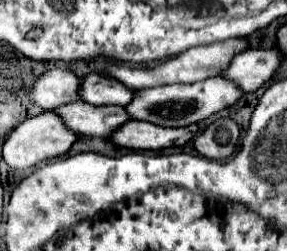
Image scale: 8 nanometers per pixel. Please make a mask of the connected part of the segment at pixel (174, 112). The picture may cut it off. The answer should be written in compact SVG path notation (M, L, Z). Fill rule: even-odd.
M211 77L199 83L173 83L173 85L161 85L161 87L153 87L153 89L141 89L133 93L131 103L125 105L125 111L129 115L129 119L137 119L137 121L147 121L153 125L161 125L161 127L187 127L193 123L199 123L203 119L207 119L209 115L233 105L235 101L239 101L243 93L237 91L237 87L233 87L233 83L225 83L225 79L221 77Z

